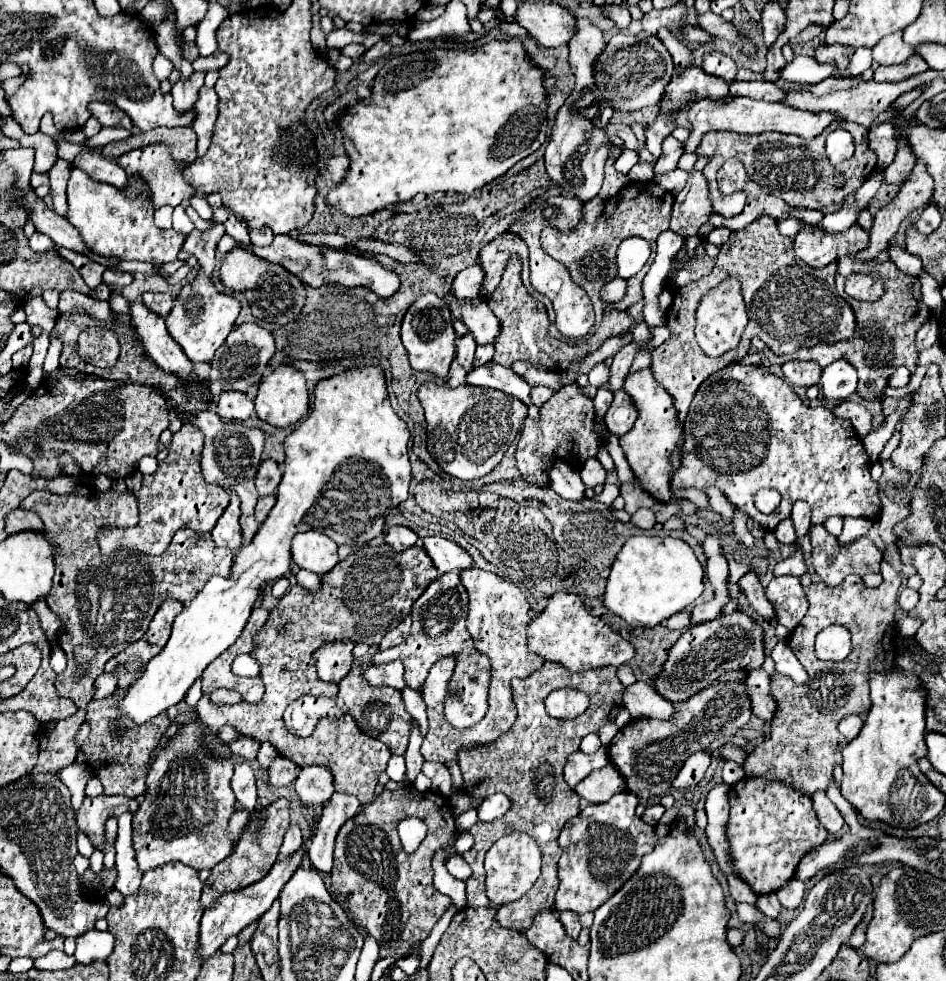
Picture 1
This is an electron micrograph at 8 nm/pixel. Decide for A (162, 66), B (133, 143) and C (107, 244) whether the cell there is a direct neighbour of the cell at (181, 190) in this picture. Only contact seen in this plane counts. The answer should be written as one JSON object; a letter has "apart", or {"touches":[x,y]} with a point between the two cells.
{"A":"apart","B":{"touches":[151,144]},"C":{"touches":[146,185]}}

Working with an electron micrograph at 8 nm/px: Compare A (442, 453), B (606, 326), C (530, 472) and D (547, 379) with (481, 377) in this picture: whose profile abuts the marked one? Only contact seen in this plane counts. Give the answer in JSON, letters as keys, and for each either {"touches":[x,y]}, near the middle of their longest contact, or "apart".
{"A":{"touches":[502,392]},"B":{"touches":[501,364]},"C":{"touches":[534,417]},"D":{"touches":[521,376]}}

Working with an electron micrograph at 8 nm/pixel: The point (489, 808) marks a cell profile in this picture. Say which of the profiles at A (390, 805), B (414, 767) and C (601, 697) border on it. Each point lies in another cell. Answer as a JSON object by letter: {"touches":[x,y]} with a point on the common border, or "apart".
{"A":"apart","B":"apart","C":{"touches":[489,796]}}

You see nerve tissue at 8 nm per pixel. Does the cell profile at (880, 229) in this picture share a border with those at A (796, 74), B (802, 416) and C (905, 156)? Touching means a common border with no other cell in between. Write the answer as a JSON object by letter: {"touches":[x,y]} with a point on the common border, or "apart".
{"A":"apart","B":"apart","C":{"touches":[909,174]}}

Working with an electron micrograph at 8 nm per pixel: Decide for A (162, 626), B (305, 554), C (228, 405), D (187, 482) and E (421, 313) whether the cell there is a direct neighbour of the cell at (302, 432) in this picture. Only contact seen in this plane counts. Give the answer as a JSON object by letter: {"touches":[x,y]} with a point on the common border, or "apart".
{"A":{"touches":[171,626]},"B":{"touches":[290,545]},"C":"apart","D":"apart","E":"apart"}

